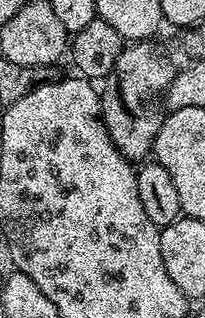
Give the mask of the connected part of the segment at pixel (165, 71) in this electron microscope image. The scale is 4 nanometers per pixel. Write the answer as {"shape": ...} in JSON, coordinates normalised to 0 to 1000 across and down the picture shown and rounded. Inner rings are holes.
{"shape":[[[751,126],[668,129],[605,138],[590,173],[571,173],[561,226],[532,261],[493,280],[502,333],[502,384],[532,412],[532,437],[551,437],[551,462],[590,475],[615,506],[698,513],[741,491],[776,409],[776,381],[737,355],[698,346],[698,330],[659,305],[595,305],[580,280],[776,280],[805,286],[849,248],[863,204],[849,204],[785,157],[756,145]]]}

